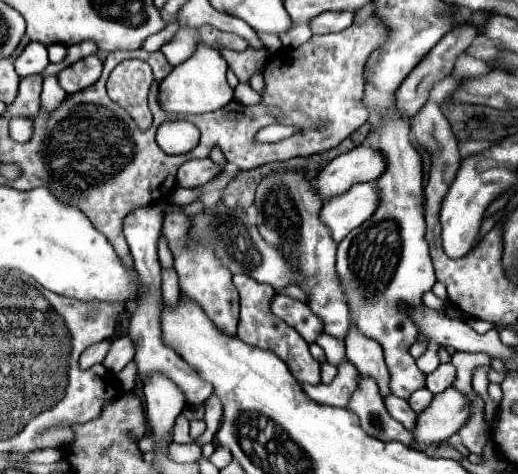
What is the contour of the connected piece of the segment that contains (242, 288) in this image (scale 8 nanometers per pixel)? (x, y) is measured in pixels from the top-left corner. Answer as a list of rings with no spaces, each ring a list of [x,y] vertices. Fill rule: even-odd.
[[[235,274],[233,276],[233,284],[241,296],[241,320],[239,320],[239,332],[237,338],[241,338],[245,344],[263,348],[263,350],[271,350],[275,352],[291,370],[291,374],[299,380],[299,382],[309,382],[309,384],[319,384],[319,362],[311,356],[307,342],[299,336],[297,330],[293,330],[289,324],[281,322],[281,318],[273,316],[269,310],[269,302],[275,294],[273,286],[269,284],[259,284],[257,280],[249,278],[247,274]]]

